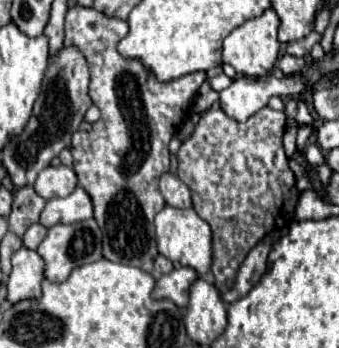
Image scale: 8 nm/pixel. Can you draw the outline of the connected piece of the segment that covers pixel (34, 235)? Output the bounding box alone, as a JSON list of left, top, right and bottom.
[23,223,47,249]

